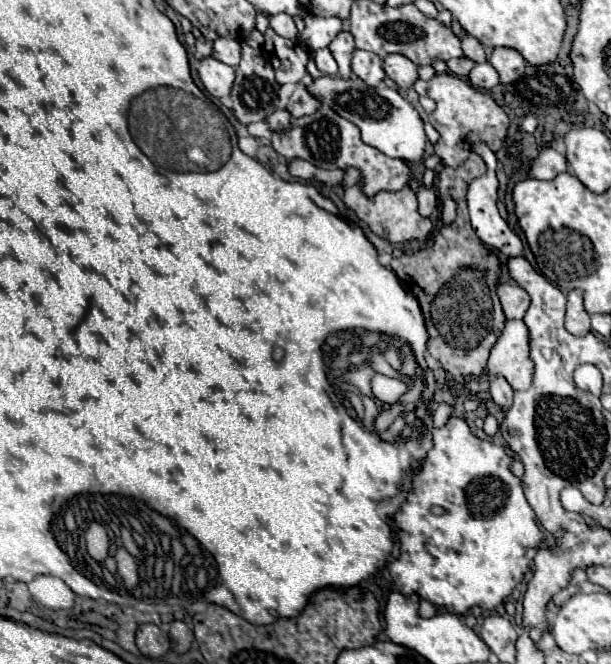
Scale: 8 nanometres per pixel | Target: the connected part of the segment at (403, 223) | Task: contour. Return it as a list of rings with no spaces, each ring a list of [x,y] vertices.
[[[345,170],[343,190],[345,190],[345,204],[351,210],[355,210],[355,214],[363,222],[367,222],[375,234],[385,236],[389,242],[401,244],[401,242],[409,242],[409,240],[427,240],[429,238],[429,234],[433,230],[433,222],[431,222],[431,218],[419,214],[417,196],[411,190],[411,186],[405,186],[397,192],[381,192],[381,194],[375,194],[373,198],[369,198],[361,188],[361,172]]]

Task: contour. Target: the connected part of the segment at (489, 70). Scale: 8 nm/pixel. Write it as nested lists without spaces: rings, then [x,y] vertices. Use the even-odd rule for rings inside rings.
[[[483,62],[483,64],[477,64],[471,74],[469,74],[469,80],[473,86],[477,88],[483,88],[483,90],[491,90],[499,84],[499,74],[497,70],[493,70],[493,66],[489,62]]]

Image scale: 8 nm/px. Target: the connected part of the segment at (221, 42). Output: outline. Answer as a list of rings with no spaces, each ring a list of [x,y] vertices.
[[[217,38],[213,46],[213,58],[229,66],[237,66],[241,60],[241,42],[233,38]]]

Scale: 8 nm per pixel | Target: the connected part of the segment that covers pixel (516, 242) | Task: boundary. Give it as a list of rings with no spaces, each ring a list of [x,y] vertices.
[[[489,168],[485,176],[475,178],[467,192],[467,204],[475,234],[491,248],[497,248],[505,258],[523,256],[523,244],[517,234],[511,232],[507,222],[497,210],[497,178],[495,168]]]

